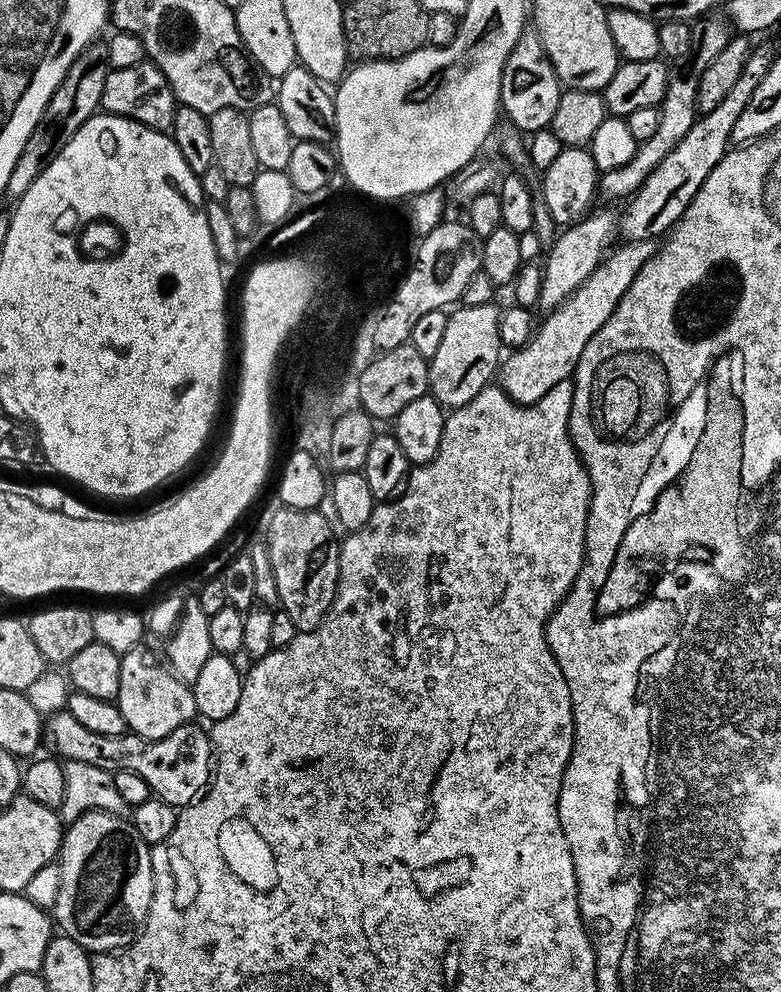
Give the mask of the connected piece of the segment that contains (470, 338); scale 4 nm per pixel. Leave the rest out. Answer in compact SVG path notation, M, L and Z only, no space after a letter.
M495 303L469 308L460 306L457 307L456 313L453 311L448 317L438 351L428 361L428 391L446 410L466 406L466 402L473 400L483 388L489 387L497 375L498 365L502 360L502 345L500 343L501 309L496 307Z

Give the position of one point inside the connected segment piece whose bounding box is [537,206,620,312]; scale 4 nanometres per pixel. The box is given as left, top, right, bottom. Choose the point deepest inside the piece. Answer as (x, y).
(577, 250)

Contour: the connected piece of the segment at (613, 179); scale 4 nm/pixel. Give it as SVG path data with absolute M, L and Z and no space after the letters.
M705 18L692 24L690 50L677 67L681 68L677 72L675 69L668 77L666 94L659 106L658 126L654 129L654 135L651 138L646 138L646 142L637 144L634 158L630 162L626 162L625 166L618 170L601 173L598 180L598 194L602 200L603 198L606 199L603 201L614 202L610 200L620 198L624 200L631 197L646 181L648 175L657 167L659 162L678 146L678 142L681 142L682 138L685 138L686 134L689 133L690 128L695 125L698 117L696 111L698 82L702 82L702 73L705 72L706 66L710 66L710 62L714 62L714 57L724 49L726 42L734 34L727 19L712 19L716 18Z

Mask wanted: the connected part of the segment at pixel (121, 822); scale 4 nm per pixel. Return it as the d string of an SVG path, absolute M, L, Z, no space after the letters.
M87 812L63 829L58 853L60 865L58 902L54 924L63 935L74 938L90 954L119 952L136 939L148 917L154 882L152 881L152 850L142 842L131 819L109 812Z

